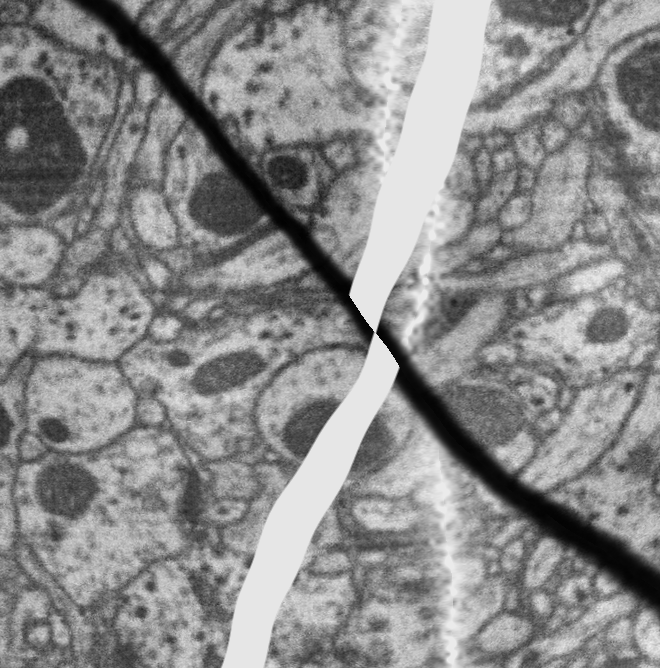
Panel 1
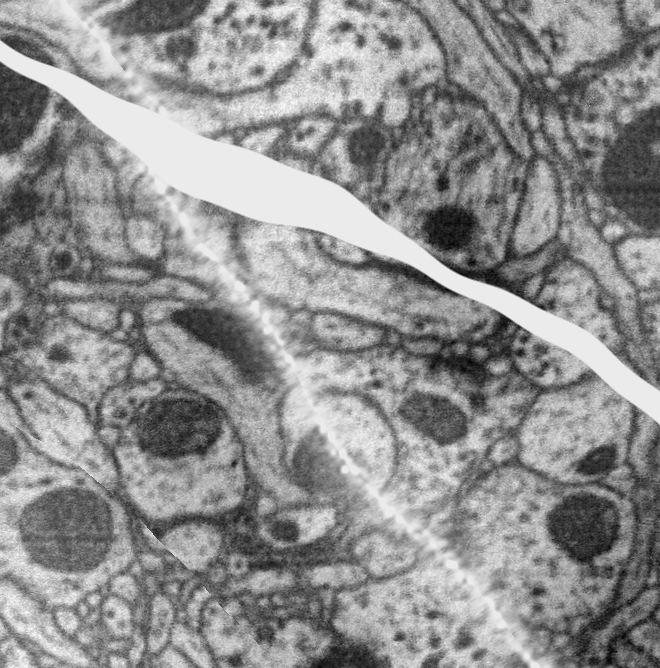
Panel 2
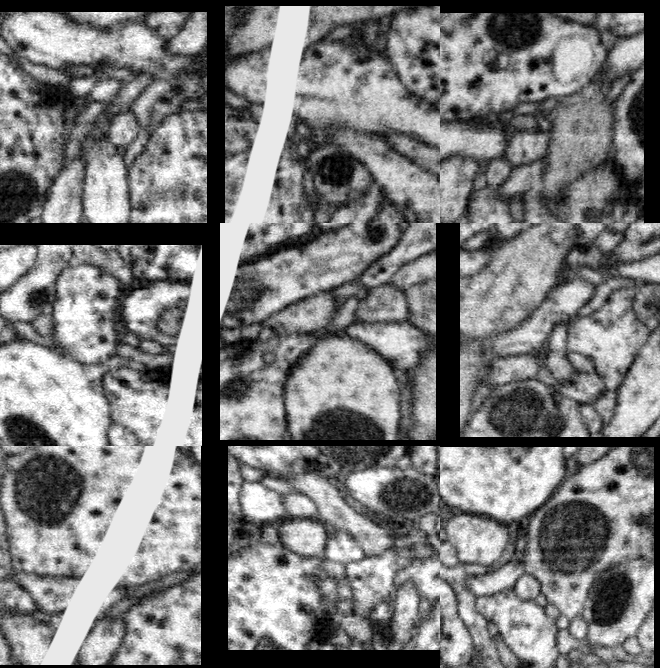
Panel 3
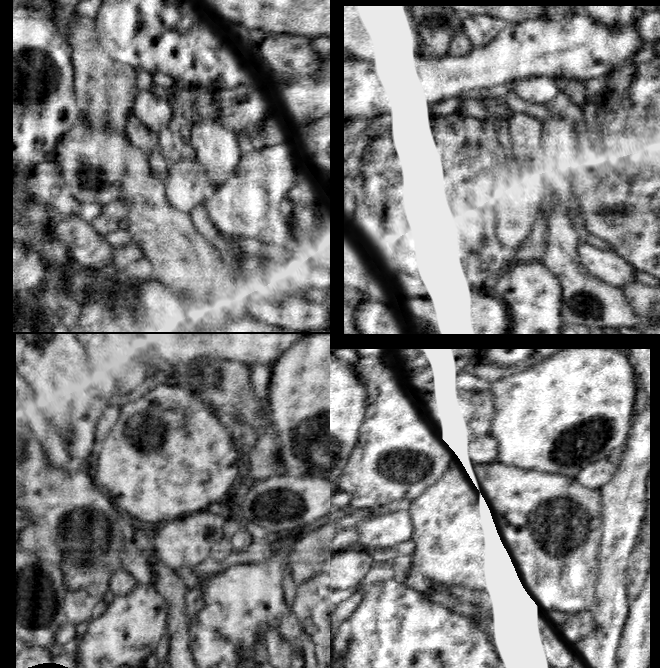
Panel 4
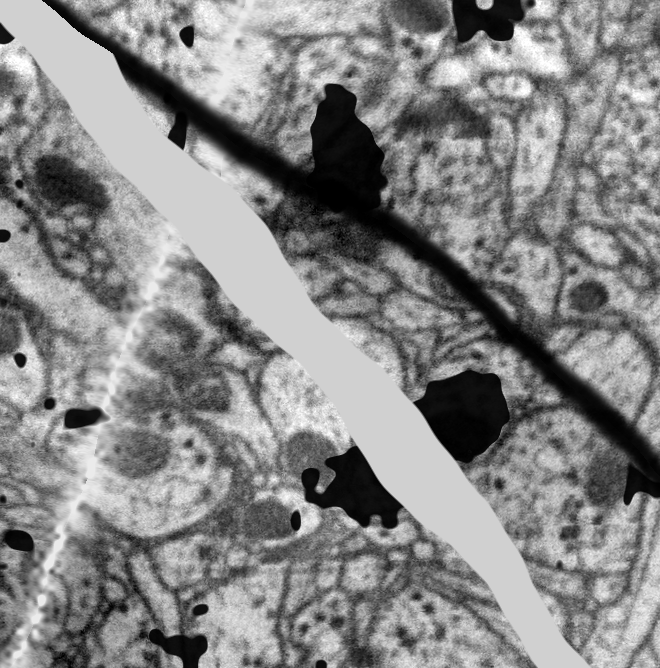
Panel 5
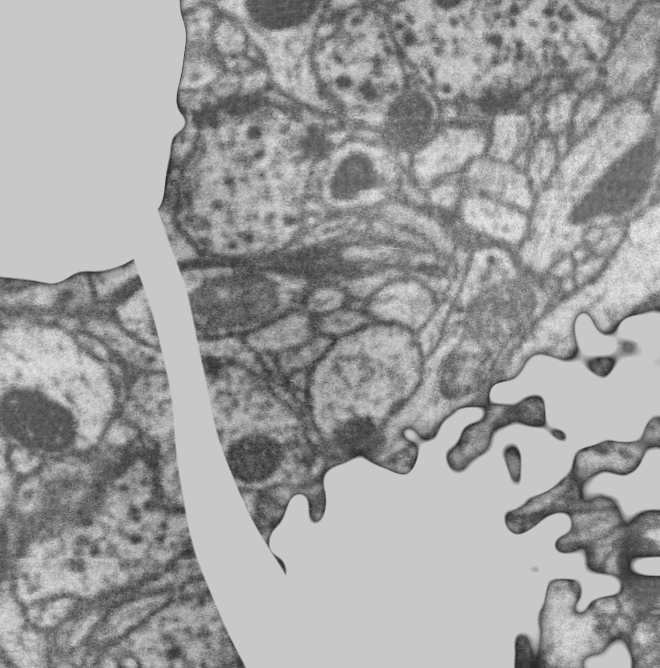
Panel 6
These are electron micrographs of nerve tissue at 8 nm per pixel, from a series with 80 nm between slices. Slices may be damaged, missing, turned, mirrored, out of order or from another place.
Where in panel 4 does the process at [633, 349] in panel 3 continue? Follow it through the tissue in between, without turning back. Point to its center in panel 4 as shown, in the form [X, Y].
[109, 340]

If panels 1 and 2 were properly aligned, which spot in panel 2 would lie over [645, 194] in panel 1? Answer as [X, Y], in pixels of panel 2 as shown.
[18, 217]

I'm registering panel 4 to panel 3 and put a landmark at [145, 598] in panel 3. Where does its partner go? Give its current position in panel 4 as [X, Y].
[481, 611]

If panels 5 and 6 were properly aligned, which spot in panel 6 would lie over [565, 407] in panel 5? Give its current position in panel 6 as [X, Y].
[108, 447]

